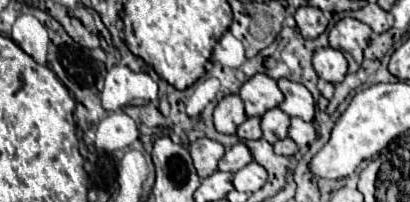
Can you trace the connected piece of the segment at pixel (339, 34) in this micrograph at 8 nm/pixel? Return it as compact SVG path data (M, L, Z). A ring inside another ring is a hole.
M342 18L332 26L328 40L332 48L352 56L354 62L348 62L350 64L348 72L356 72L362 64L362 50L366 48L370 36L372 36L372 30L364 22L356 18Z

